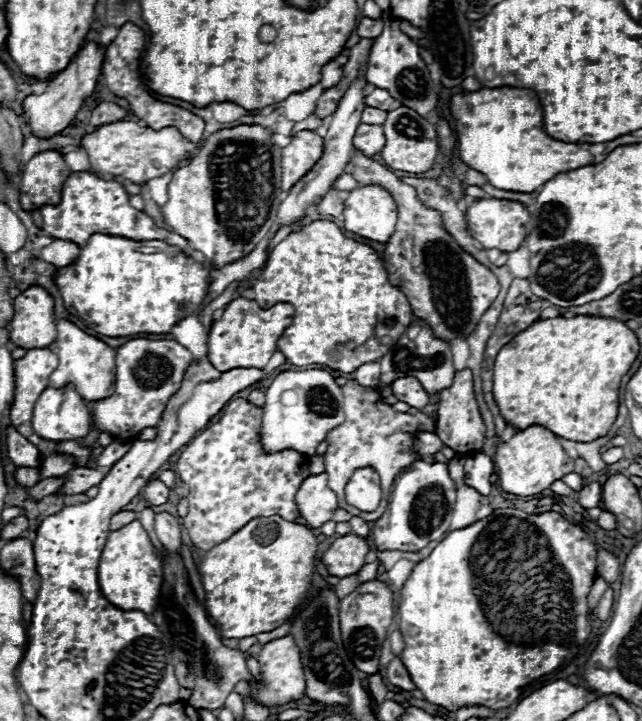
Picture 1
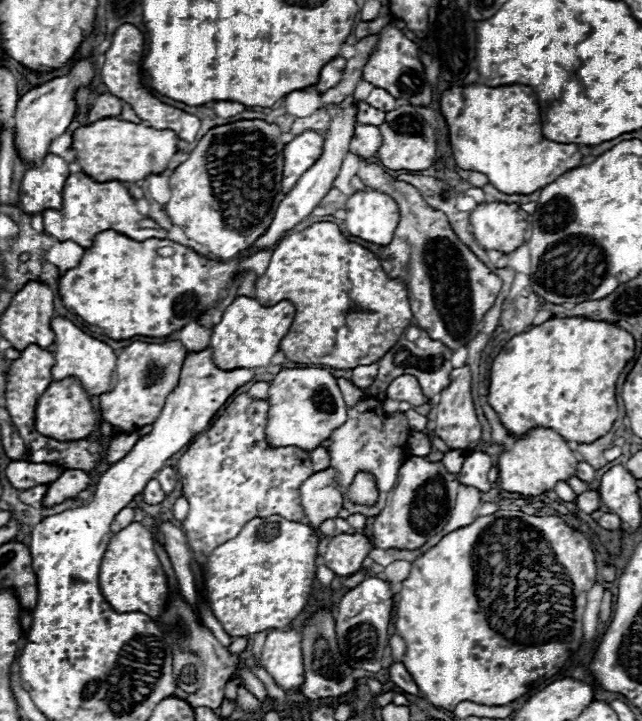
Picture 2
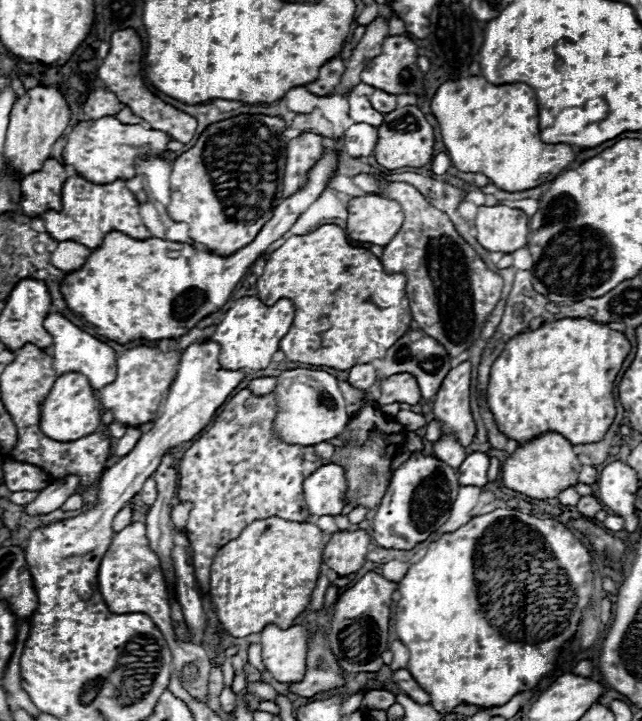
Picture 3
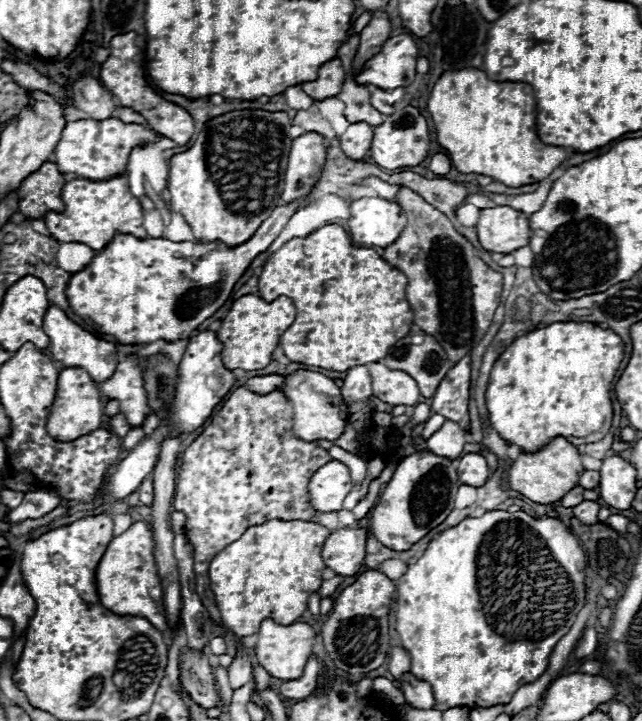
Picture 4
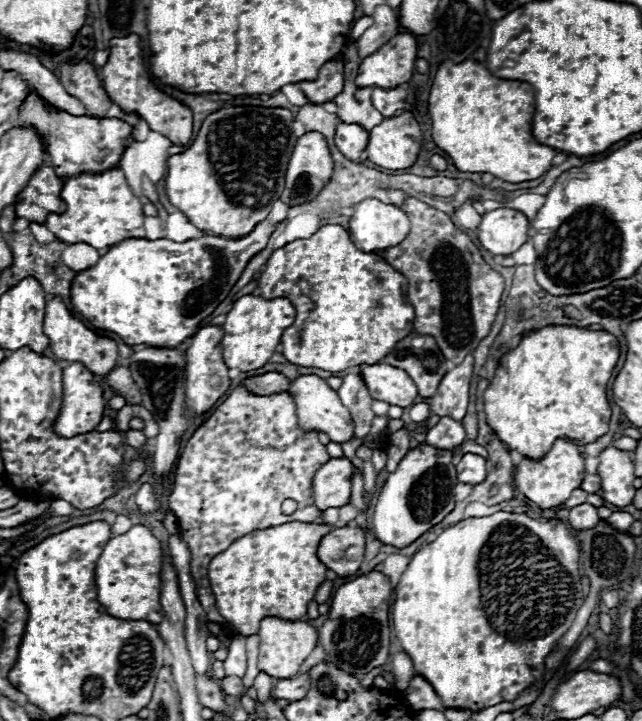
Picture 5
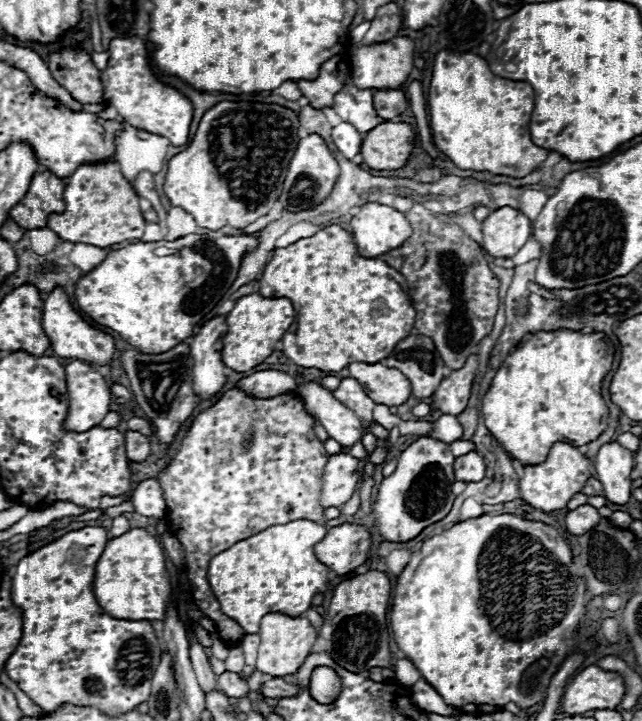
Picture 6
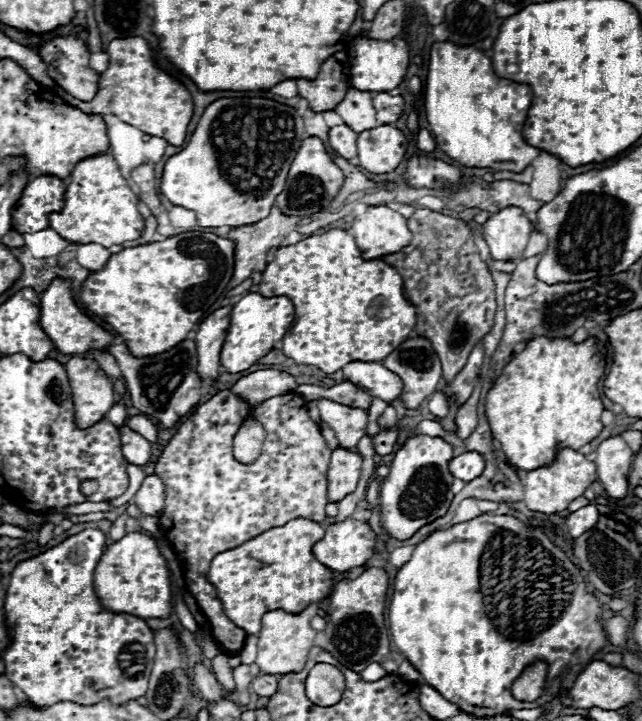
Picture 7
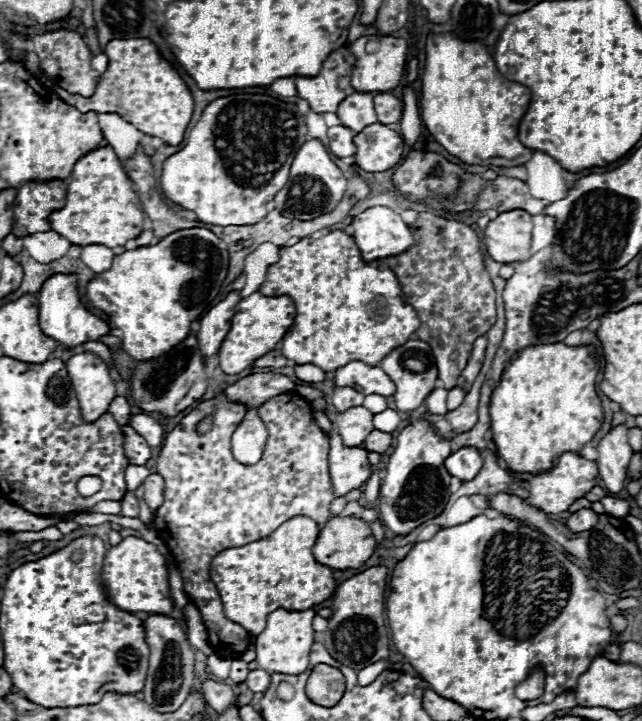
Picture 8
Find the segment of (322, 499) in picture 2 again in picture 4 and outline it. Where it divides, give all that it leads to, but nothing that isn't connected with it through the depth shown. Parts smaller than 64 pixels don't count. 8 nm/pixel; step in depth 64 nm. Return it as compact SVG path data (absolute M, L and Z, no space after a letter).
M332 460L320 466L308 482L310 502L316 512L338 512L342 510L344 498L352 490L350 470L346 464Z

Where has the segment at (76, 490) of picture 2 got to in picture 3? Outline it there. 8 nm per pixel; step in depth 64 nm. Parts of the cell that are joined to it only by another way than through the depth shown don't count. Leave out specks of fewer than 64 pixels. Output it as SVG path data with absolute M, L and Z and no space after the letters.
M66 476L60 480L54 480L50 486L40 490L38 498L30 504L26 504L28 514L48 514L56 508L60 508L68 496L72 496L80 486L78 476Z

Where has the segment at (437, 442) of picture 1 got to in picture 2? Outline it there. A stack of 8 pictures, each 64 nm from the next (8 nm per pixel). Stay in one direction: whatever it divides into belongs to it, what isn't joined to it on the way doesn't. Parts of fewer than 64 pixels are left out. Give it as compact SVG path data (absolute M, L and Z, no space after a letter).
M412 430L410 432L410 438L408 438L408 452L412 454L412 456L428 456L430 454L430 450L432 450L432 440L430 440L430 436L428 434L424 434L424 432L416 432L416 430Z

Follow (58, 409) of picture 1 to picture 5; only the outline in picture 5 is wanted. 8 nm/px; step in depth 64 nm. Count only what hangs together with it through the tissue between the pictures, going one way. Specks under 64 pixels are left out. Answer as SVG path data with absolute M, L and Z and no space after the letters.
M74 362L70 366L64 368L62 372L62 382L64 382L64 396L62 396L62 408L60 414L54 422L54 432L62 438L72 438L78 434L86 434L92 432L104 418L104 408L106 408L106 400L104 400L104 388L102 388L102 380L98 376L94 376L92 372L86 370L86 366Z

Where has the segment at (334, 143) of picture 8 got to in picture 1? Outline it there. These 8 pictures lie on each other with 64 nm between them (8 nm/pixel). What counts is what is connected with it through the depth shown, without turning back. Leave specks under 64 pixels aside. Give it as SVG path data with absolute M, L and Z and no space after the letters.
M360 124L354 136L354 148L362 150L366 156L374 156L378 154L386 144L386 136L382 126L374 126L374 124Z

